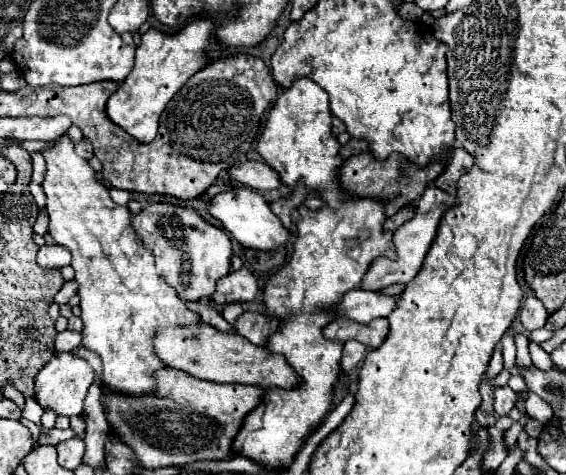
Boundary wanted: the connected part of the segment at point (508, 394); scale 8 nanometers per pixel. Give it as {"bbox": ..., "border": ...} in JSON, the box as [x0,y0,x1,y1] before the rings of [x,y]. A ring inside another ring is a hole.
{"bbox":[494,387,516,417],"border":[[[510,387],[496,389],[496,393],[494,393],[494,411],[500,417],[506,417],[514,409],[514,403],[516,403],[516,393]]]}

